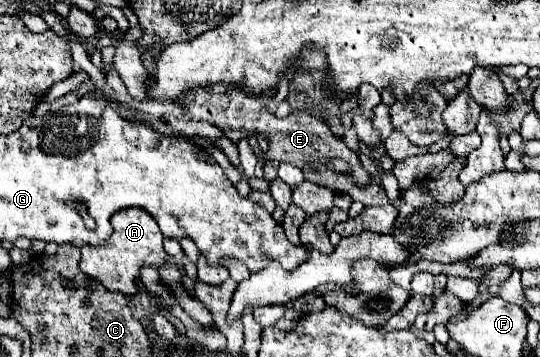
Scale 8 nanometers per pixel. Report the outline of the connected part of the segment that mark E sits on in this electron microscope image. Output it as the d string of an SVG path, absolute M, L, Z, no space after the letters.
M213 84L213 88L197 88L189 100L181 100L179 104L185 112L187 118L193 120L207 120L215 128L219 128L231 142L245 140L249 136L263 136L267 140L267 150L263 152L261 160L275 160L275 162L289 162L293 166L303 166L303 164L317 164L317 166L327 166L329 158L341 158L351 164L349 176L359 186L365 186L371 182L369 174L361 168L359 158L355 152L351 152L339 138L335 138L323 120L317 120L315 116L305 114L289 114L287 118L277 118L275 114L269 112L265 98L261 96L245 96L241 88L225 88L223 84Z

